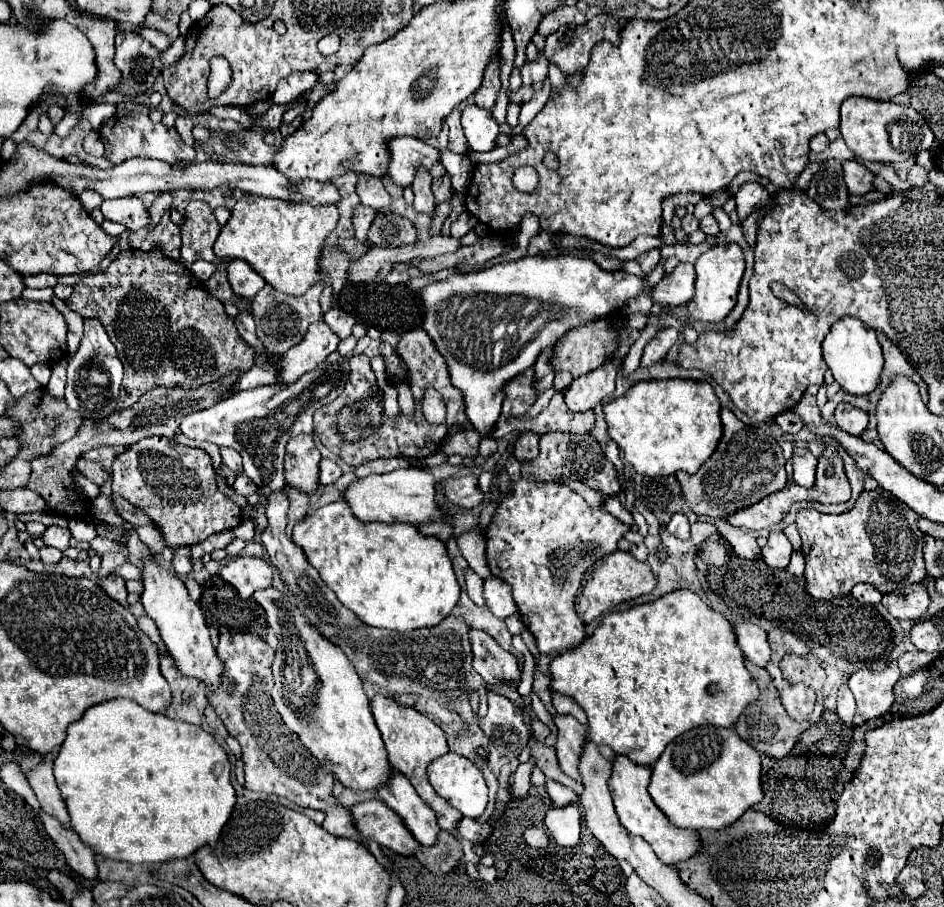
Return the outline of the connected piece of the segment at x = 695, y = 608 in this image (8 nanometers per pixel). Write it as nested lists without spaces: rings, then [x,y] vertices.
[[[688,588],[682,590],[674,590],[654,602],[646,602],[640,606],[634,606],[630,610],[624,612],[612,612],[608,616],[604,616],[602,624],[594,630],[594,634],[590,638],[586,638],[580,646],[576,646],[574,650],[566,650],[562,654],[558,654],[552,664],[550,664],[550,676],[552,676],[552,690],[566,694],[570,698],[574,698],[582,710],[588,714],[588,734],[596,744],[606,744],[610,746],[616,754],[626,754],[628,758],[632,758],[636,764],[654,764],[656,758],[664,752],[666,744],[670,744],[676,736],[684,734],[686,730],[692,730],[696,726],[720,726],[720,728],[734,728],[734,724],[738,722],[740,714],[750,706],[756,704],[760,700],[760,688],[756,686],[756,680],[750,676],[750,672],[744,666],[744,654],[740,650],[740,646],[736,646],[736,632],[732,630],[730,620],[726,620],[724,614],[712,610],[710,606],[704,604],[704,600],[694,594]]]

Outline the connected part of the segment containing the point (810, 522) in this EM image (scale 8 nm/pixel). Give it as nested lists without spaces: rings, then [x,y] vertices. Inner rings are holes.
[[[882,488],[864,490],[856,506],[844,514],[820,514],[816,510],[800,510],[796,518],[798,532],[802,536],[802,554],[806,558],[806,590],[816,600],[832,600],[836,596],[846,596],[854,584],[866,582],[872,584],[882,594],[904,588],[908,584],[924,582],[926,580],[926,566],[924,566],[924,532],[918,528],[920,516],[912,512],[904,502],[894,498]]]

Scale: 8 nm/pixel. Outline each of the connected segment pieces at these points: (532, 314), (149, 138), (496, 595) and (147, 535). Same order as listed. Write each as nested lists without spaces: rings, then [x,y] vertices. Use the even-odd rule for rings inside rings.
[[[524,256],[514,262],[494,264],[492,268],[484,268],[480,272],[470,272],[468,276],[452,276],[448,280],[440,280],[428,284],[422,290],[422,300],[426,308],[424,330],[434,340],[440,354],[446,358],[452,384],[464,394],[466,414],[476,428],[476,432],[486,438],[496,428],[502,410],[502,386],[512,380],[522,370],[530,368],[538,354],[554,346],[568,330],[594,322],[598,318],[606,318],[616,312],[628,300],[648,294],[654,304],[660,306],[678,306],[686,304],[694,296],[694,266],[680,262],[674,272],[664,274],[664,278],[648,286],[648,276],[634,276],[624,270],[608,272],[598,266],[594,260],[578,258],[578,256]]]
[[[122,102],[116,106],[116,114],[112,118],[108,118],[100,128],[100,138],[106,146],[104,158],[110,160],[112,164],[120,164],[124,160],[136,158],[136,156],[164,160],[168,164],[192,162],[196,158],[194,148],[190,148],[182,142],[176,128],[168,128],[164,124],[152,124],[148,118],[148,112],[150,112],[150,108],[146,104],[138,104],[138,102]]]
[[[490,576],[484,580],[484,600],[490,608],[490,612],[496,618],[508,618],[510,614],[516,614],[516,604],[512,600],[512,590],[508,584],[500,582],[498,578]]]
[[[154,524],[138,526],[136,530],[138,530],[138,534],[140,534],[142,542],[146,542],[146,544],[148,544],[148,548],[152,550],[152,554],[160,554],[160,552],[164,550],[166,542],[164,542],[164,538],[162,538],[160,530],[158,530],[158,528],[154,528]]]

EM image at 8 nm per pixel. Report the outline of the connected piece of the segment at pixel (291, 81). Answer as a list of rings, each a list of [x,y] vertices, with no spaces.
[[[296,72],[284,78],[280,86],[276,88],[274,96],[270,98],[272,104],[290,104],[298,100],[298,96],[306,90],[310,90],[314,84],[318,84],[318,72]]]

